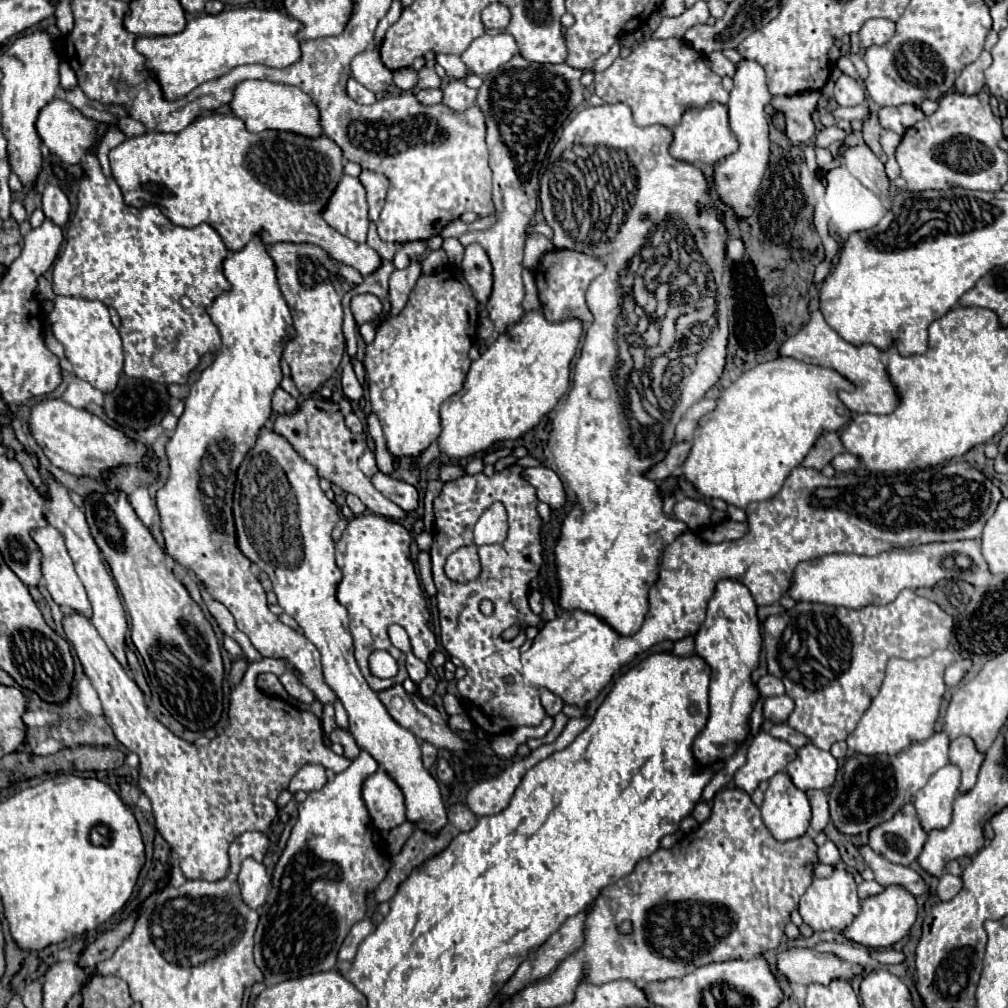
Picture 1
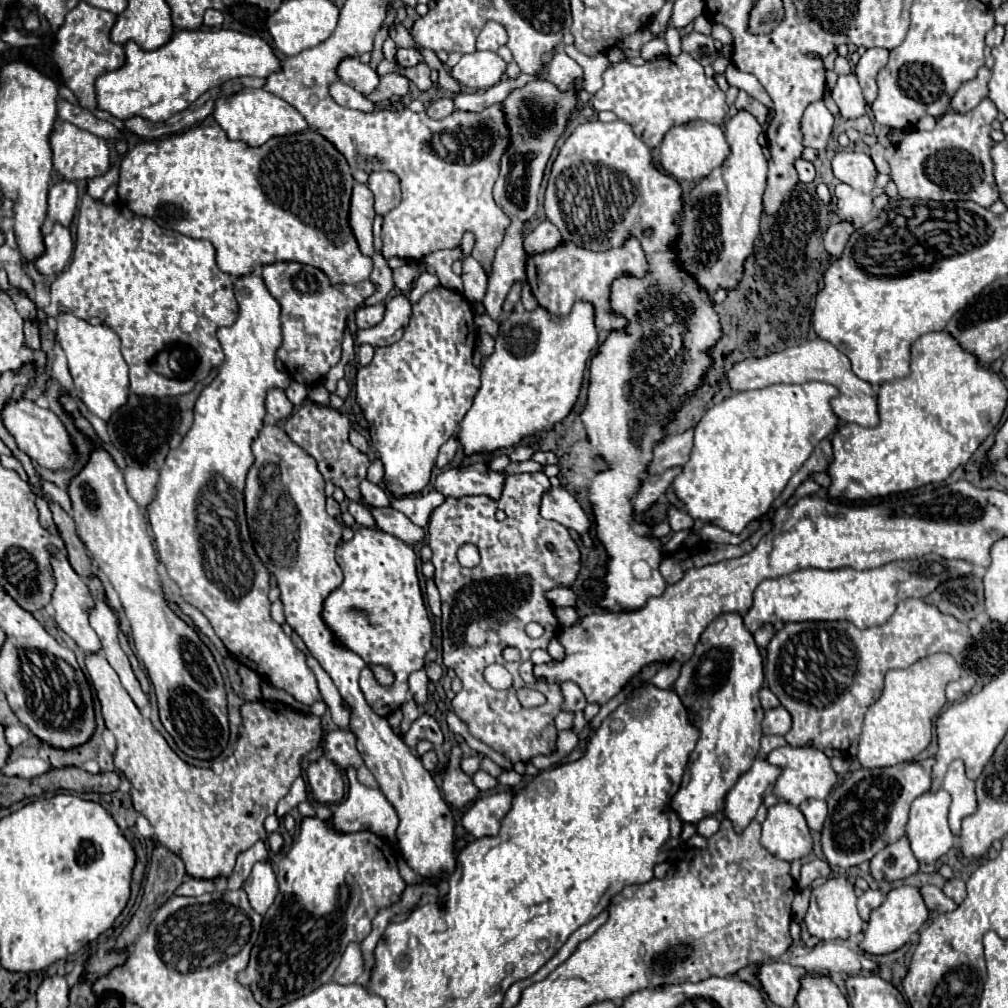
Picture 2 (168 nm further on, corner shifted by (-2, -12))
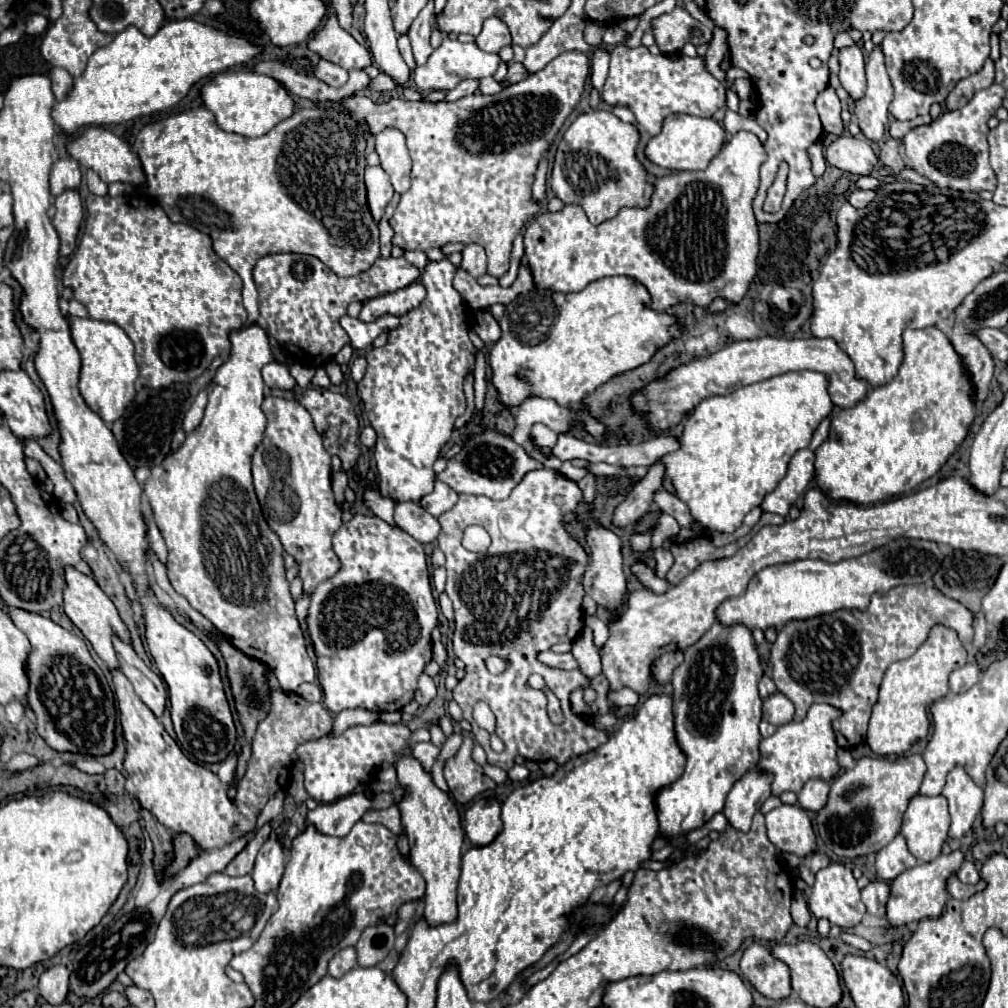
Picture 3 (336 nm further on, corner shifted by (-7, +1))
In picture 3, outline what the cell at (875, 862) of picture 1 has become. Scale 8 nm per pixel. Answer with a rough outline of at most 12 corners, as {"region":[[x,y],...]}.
{"region":[[955,875],[947,879],[949,897],[967,899],[985,887],[963,885]]}

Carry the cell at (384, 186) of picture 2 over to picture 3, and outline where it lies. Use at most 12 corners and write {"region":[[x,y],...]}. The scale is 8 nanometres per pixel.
{"region":[[385,129],[375,137],[381,167],[395,193],[409,189],[411,157],[405,135]]}

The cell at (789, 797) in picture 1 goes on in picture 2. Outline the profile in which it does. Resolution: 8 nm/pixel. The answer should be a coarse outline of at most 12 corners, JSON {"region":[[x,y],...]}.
{"region":[[768,808],[760,842],[786,862],[812,852],[802,812]]}

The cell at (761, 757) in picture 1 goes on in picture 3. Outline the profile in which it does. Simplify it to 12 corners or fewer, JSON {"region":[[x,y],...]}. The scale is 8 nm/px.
{"region":[[747,771],[729,791],[729,823],[749,831],[771,795],[771,773]]}

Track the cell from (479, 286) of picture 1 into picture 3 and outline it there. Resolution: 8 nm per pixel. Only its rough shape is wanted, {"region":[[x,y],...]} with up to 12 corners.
{"region":[[481,245],[463,249],[461,269],[479,279],[487,273],[487,257]]}

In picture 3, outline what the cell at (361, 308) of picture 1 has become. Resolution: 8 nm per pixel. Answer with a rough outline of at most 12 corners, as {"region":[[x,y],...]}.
{"region":[[421,281],[363,303],[361,321],[401,317],[425,297]]}

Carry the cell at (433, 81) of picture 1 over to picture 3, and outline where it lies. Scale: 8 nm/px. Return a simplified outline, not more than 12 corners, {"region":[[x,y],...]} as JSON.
{"region":[[433,1],[411,23],[409,39],[417,65],[433,53],[429,45]]}

